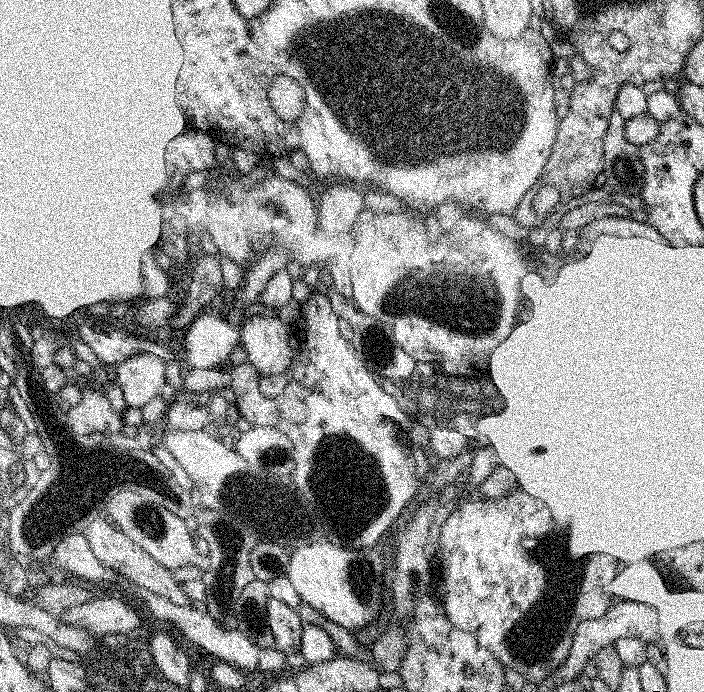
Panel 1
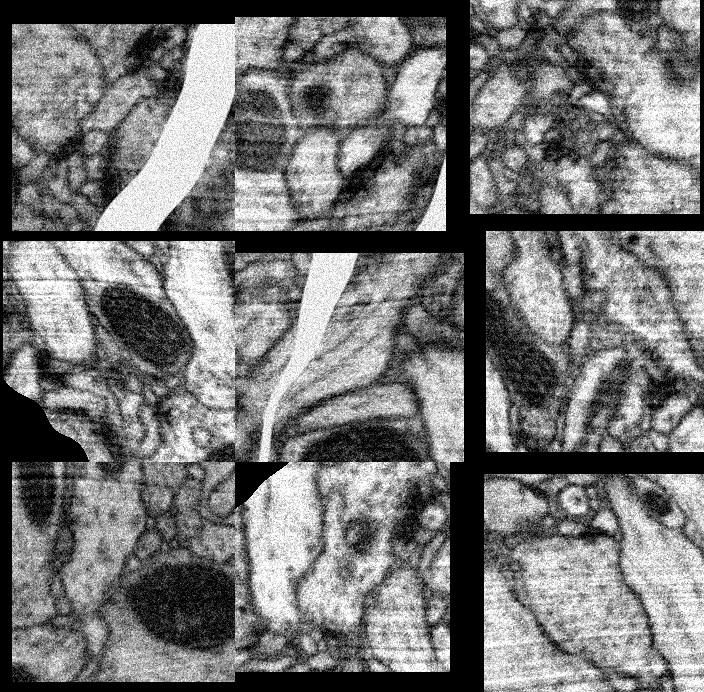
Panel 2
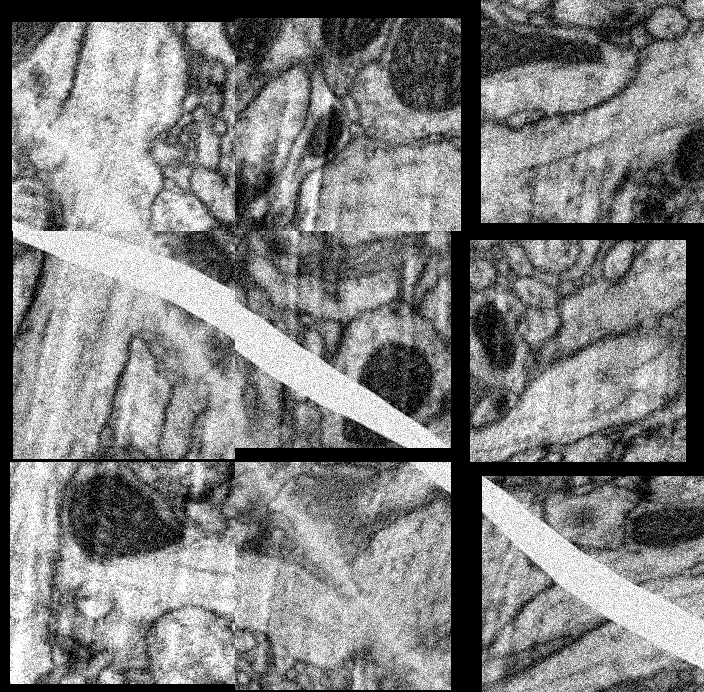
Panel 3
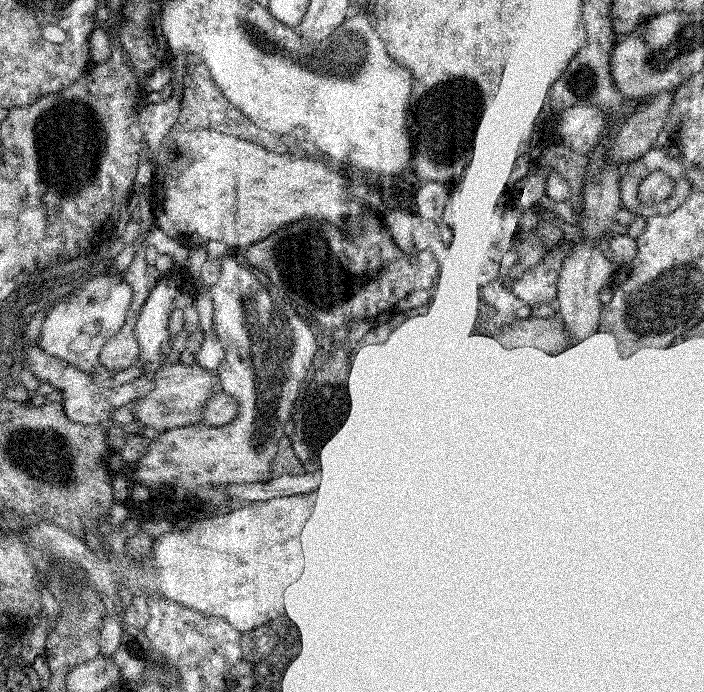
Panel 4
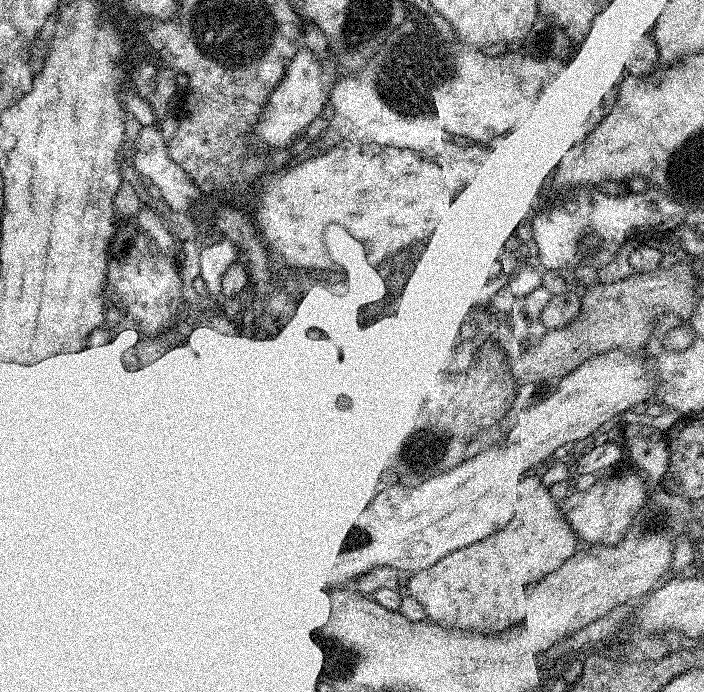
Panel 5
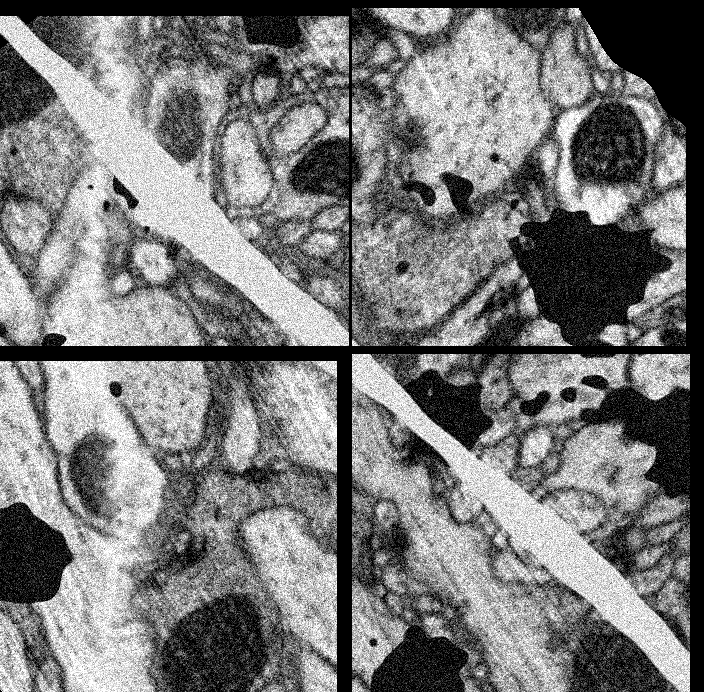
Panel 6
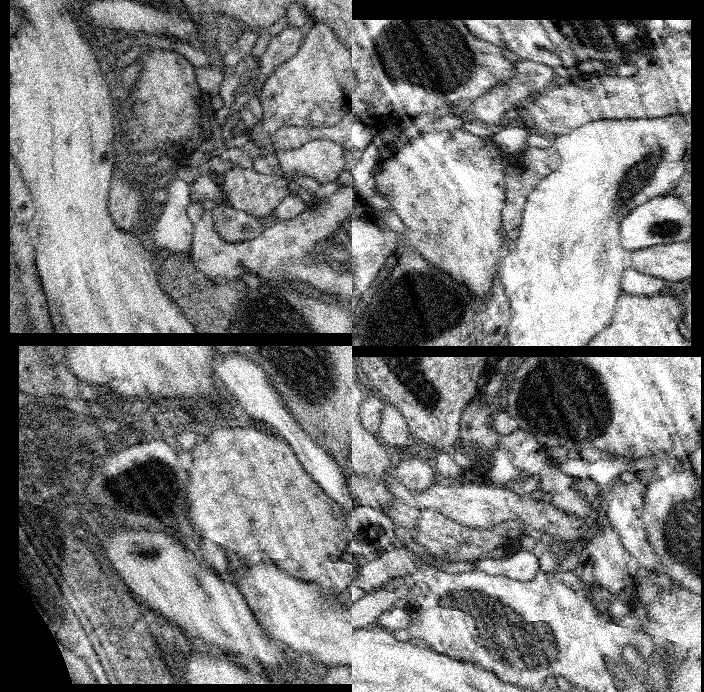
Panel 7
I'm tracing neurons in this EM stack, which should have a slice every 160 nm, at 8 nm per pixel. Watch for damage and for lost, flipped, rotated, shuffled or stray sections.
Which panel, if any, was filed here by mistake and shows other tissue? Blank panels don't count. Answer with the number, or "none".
1

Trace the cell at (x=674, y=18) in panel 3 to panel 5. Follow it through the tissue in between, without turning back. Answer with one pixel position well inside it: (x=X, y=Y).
(x=640, y=56)

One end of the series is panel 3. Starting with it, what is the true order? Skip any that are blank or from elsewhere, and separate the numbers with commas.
3, 5, 2, 4, 7, 6

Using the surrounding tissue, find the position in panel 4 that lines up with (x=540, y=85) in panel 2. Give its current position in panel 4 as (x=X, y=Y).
(x=569, y=215)

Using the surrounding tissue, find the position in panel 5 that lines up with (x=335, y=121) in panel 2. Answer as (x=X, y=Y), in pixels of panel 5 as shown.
(x=346, y=3)

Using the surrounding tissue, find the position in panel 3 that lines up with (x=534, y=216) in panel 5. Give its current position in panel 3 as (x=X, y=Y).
(x=520, y=188)

